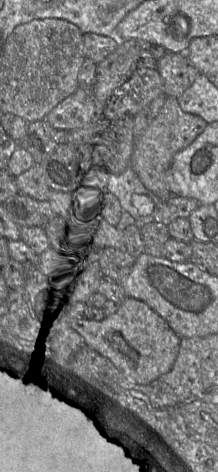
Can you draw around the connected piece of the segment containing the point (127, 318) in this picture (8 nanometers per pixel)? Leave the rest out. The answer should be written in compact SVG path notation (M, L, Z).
M125 297L116 313L102 321L79 320L71 317L71 327L79 333L86 345L108 358L124 375L138 384L149 384L169 372L177 358L181 337L145 302Z

